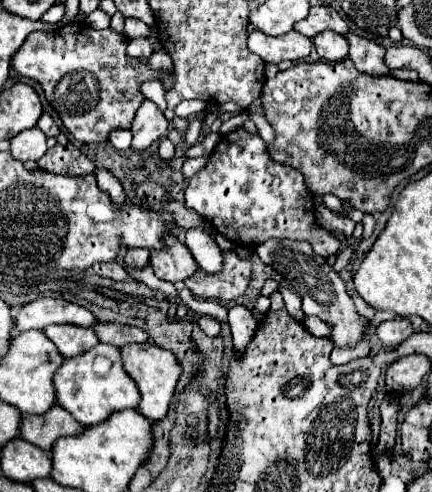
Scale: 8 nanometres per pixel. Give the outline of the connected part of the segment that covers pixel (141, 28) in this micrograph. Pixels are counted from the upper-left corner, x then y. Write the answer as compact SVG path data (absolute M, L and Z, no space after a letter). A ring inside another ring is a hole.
M126 19L126 23L124 23L124 35L128 37L128 39L132 39L132 37L146 37L148 35L148 25L146 23L142 23L142 21L138 21L138 19Z

